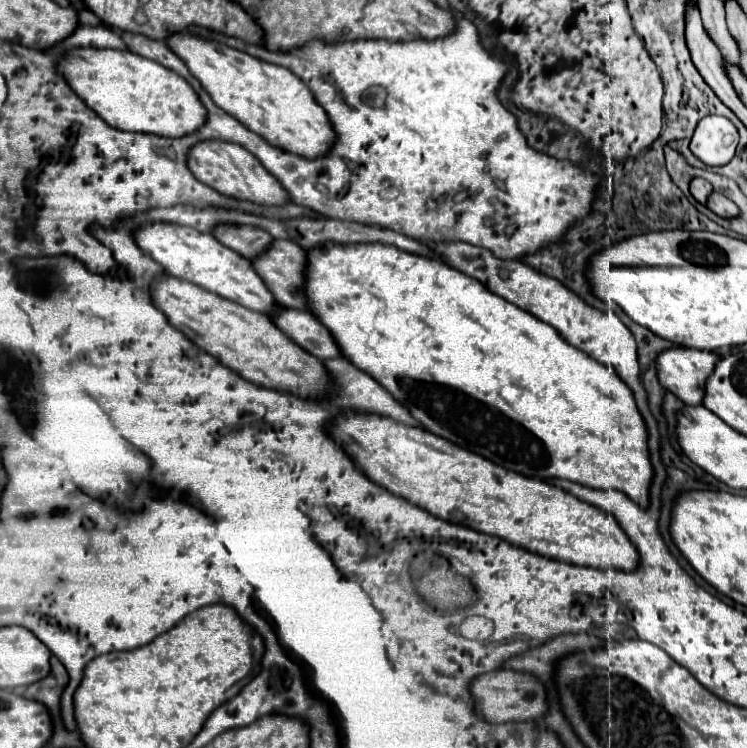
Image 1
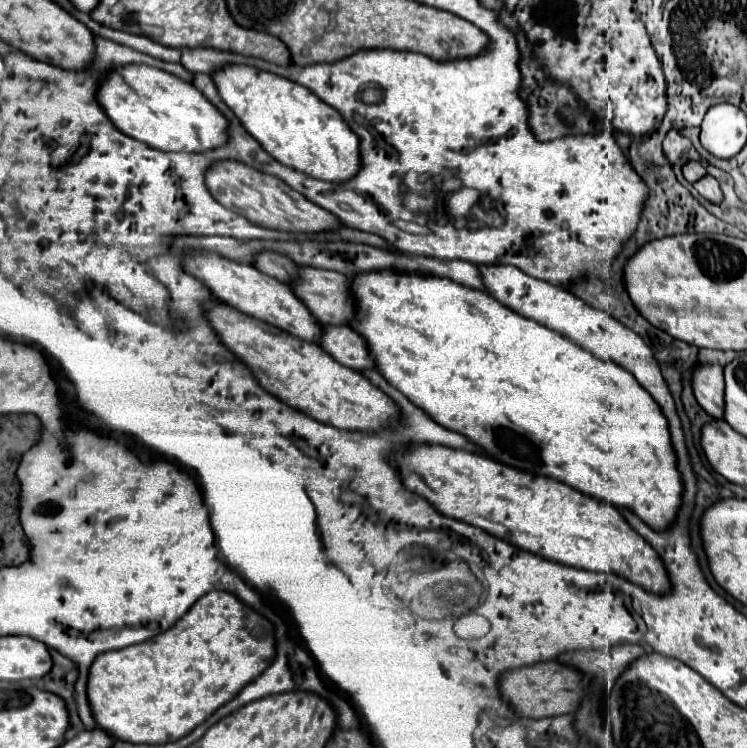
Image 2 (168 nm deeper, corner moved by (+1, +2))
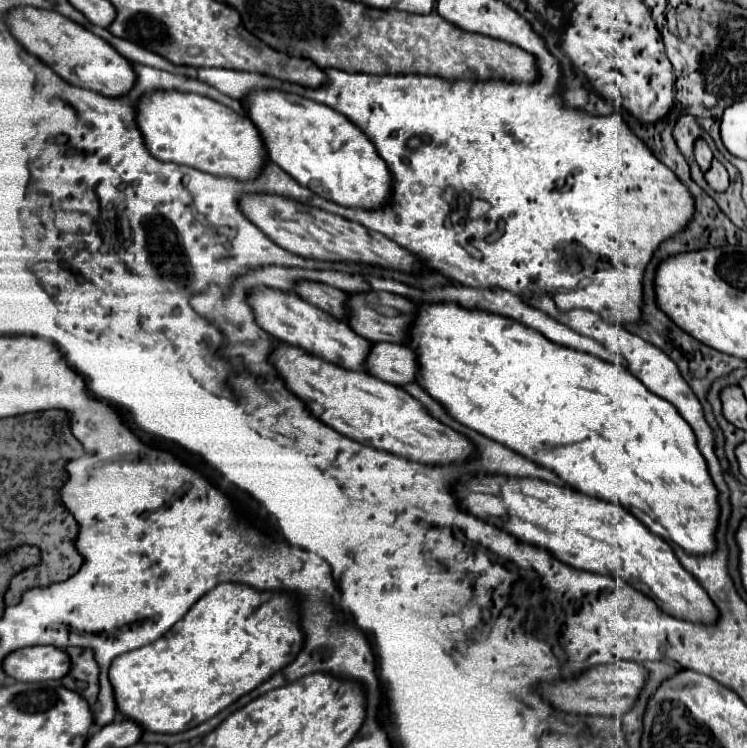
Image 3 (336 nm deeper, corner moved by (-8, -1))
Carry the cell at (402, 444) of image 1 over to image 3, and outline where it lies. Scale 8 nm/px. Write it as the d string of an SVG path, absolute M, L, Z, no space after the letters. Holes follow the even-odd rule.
M483 475L457 485L461 507L471 515L511 533L513 537L547 549L553 557L575 569L613 575L657 603L675 619L713 625L719 609L699 581L683 569L671 545L653 535L637 517L621 505L613 505L569 487L557 487L541 479L511 479Z

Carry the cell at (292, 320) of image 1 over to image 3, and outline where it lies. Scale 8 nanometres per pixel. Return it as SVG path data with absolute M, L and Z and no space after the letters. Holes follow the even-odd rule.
M377 343L371 347L367 359L369 375L387 381L391 385L403 387L417 381L419 363L415 351L407 345L397 343Z

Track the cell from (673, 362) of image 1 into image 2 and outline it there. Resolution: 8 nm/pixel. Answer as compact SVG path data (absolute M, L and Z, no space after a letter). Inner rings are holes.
M698 364L692 372L692 392L696 402L714 418L724 414L724 376L718 364Z

